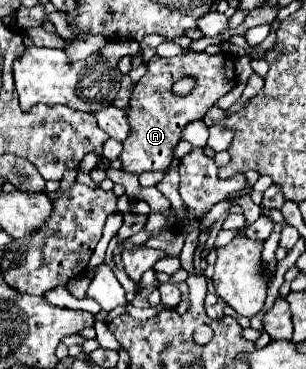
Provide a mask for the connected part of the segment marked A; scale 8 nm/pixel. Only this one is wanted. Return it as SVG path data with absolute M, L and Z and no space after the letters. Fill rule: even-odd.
M193 53L171 58L154 55L147 63L147 73L135 83L131 93L131 105L127 109L131 133L125 139L125 147L119 157L123 161L123 169L135 175L141 175L143 171L167 169L173 161L173 149L181 139L183 127L195 119L203 119L207 109L227 95L235 85L235 61L229 53ZM181 77L195 77L195 87L185 97L177 97L171 91L173 81L179 81Z

